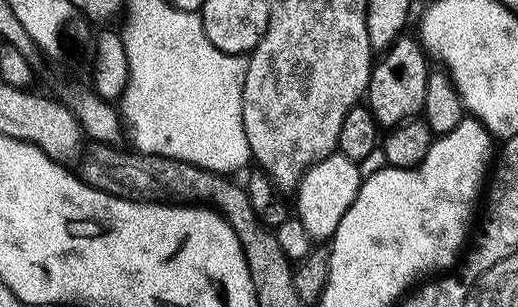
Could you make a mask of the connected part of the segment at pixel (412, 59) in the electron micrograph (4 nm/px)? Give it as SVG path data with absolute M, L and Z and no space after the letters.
M410 34L399 36L391 48L377 57L376 63L370 69L370 84L366 87L364 100L383 129L397 128L408 120L422 116L428 78L432 71L432 64L429 63L431 61L421 43Z

